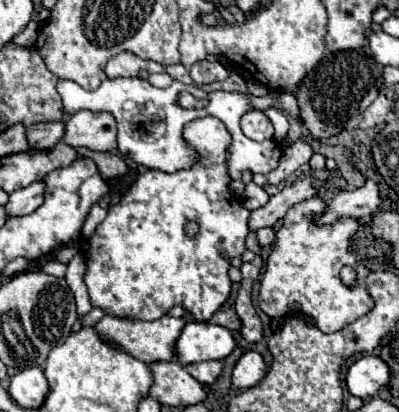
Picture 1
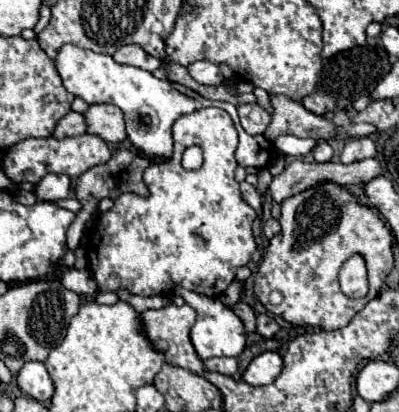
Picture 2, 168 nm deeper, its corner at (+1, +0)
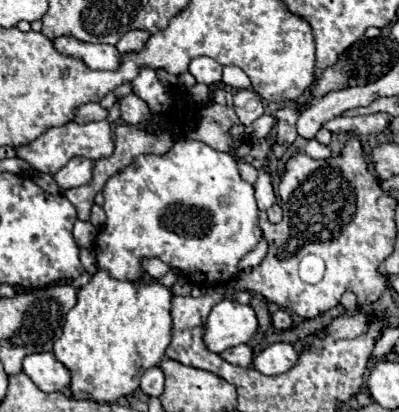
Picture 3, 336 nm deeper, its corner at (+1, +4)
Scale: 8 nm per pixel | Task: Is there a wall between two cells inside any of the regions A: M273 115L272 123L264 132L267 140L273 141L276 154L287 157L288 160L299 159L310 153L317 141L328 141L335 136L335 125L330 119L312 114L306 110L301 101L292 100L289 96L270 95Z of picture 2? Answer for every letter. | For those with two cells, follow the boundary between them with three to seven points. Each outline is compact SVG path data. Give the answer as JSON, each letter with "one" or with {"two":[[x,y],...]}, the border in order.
{"A":{"two":[[272,140],[281,134],[291,134],[298,137],[312,137],[316,141]]}}

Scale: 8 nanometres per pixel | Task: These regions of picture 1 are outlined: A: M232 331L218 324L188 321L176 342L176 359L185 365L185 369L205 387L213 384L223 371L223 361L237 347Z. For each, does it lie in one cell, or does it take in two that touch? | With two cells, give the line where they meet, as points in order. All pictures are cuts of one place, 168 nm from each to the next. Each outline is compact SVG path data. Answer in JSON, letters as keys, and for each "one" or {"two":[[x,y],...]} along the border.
{"A":{"two":[[221,361],[219,359],[209,359],[185,365]]}}

